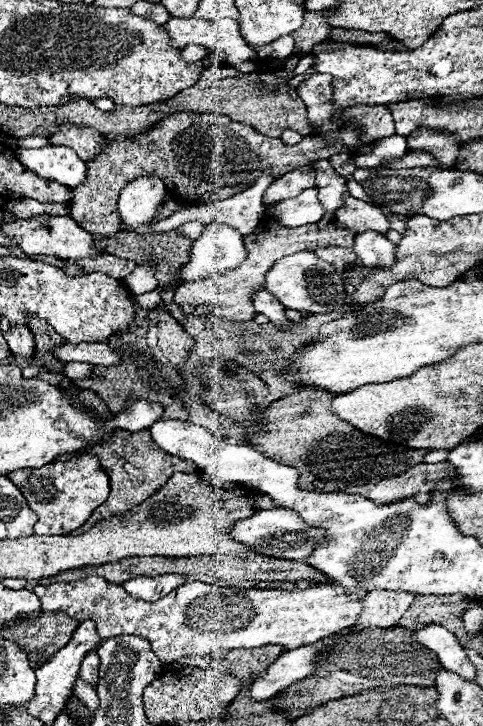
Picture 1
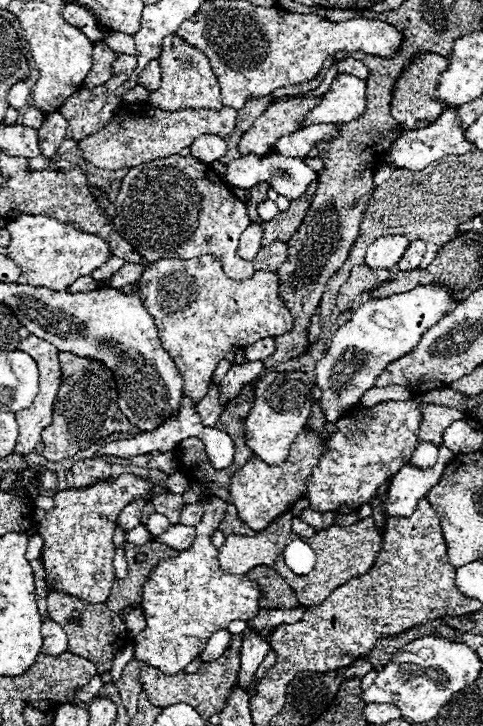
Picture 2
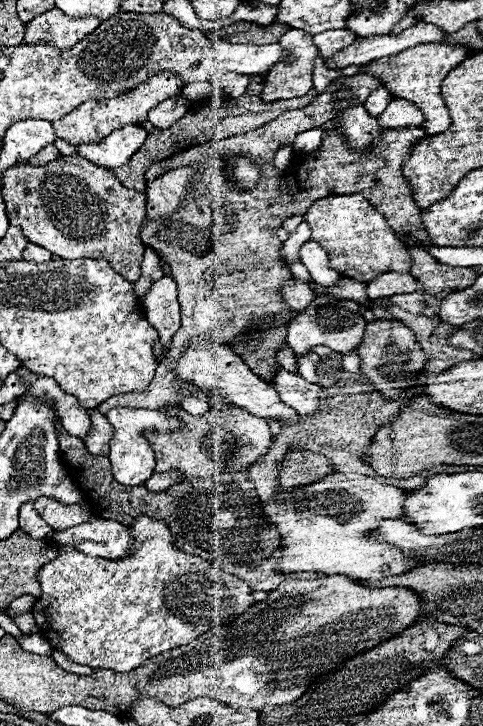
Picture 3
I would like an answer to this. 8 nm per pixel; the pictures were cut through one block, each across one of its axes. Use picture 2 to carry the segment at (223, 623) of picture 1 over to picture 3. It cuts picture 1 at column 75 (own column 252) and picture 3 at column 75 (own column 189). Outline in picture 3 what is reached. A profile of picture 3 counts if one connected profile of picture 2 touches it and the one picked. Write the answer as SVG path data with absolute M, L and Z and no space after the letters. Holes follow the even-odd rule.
M140 514L140 518L136 516L134 522L130 524L130 536L132 536L132 550L128 552L128 556L120 558L120 560L106 560L106 558L92 558L92 556L86 556L82 552L76 552L76 548L72 546L62 546L64 554L60 554L56 560L44 564L40 568L40 574L38 574L38 580L42 584L42 596L40 600L34 604L34 620L36 624L40 626L40 636L46 638L54 650L60 650L70 662L74 664L84 664L84 666L92 666L92 668L110 668L110 670L116 670L116 672L132 672L136 670L138 666L142 666L146 660L154 658L154 656L160 656L164 652L170 652L174 648L180 648L180 646L186 646L188 642L192 642L192 638L208 632L214 628L214 624L228 624L232 620L236 620L240 614L244 614L250 606L252 606L252 590L244 584L244 580L232 576L232 574L226 574L222 568L218 566L212 566L210 562L202 560L200 556L192 556L192 554L186 554L182 550L178 550L174 544L176 544L176 536L170 532L168 524L162 522L162 520L154 520L154 518L148 518L144 514Z

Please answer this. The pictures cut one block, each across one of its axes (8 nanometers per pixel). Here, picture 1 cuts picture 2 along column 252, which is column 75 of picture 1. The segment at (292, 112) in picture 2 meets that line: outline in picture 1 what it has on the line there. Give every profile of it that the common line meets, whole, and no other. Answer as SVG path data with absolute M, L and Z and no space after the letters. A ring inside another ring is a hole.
M60 124L58 130L48 138L50 144L64 144L72 148L82 160L92 160L100 152L102 136L98 130L92 130L90 126L76 126L76 124Z

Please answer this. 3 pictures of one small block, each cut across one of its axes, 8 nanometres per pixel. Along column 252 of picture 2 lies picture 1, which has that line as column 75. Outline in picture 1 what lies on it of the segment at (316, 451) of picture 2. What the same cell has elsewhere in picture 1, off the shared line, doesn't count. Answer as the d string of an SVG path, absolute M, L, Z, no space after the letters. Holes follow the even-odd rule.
M76 456L68 462L52 462L42 468L24 468L6 474L28 500L28 506L40 516L34 526L38 536L66 536L80 528L94 510L108 498L108 474L96 456Z

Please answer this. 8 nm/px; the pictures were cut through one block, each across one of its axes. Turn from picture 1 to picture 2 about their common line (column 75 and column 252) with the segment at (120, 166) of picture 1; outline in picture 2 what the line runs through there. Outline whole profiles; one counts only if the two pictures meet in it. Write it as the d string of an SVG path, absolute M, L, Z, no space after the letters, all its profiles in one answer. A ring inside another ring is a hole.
M264 182L264 184L258 184L258 186L254 186L254 188L250 188L250 200L246 202L246 206L248 206L248 210L250 210L250 220L256 220L256 222L260 222L260 218L258 218L258 212L256 212L256 206L260 204L260 202L264 202L266 200L266 192L270 190L270 186Z

